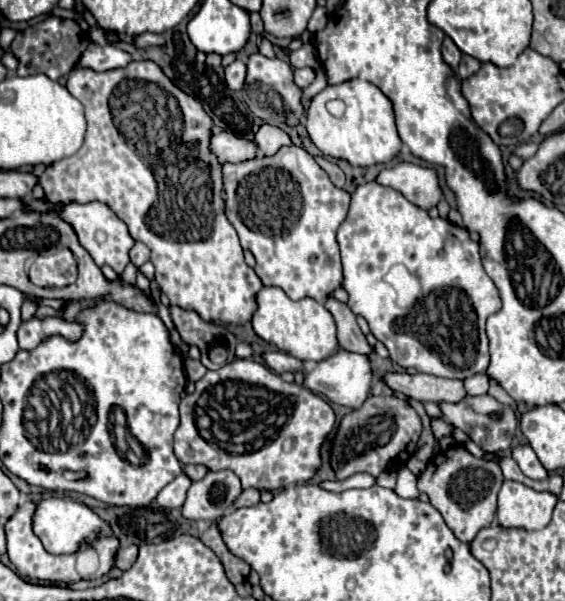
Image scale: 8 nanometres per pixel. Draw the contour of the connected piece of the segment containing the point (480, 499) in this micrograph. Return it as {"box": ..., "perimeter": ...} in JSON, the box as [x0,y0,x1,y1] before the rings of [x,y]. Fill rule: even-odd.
{"box":[418,447,502,543],"perimeter":[[[450,447],[436,453],[418,477],[418,491],[428,493],[430,503],[442,513],[456,539],[470,543],[482,527],[490,527],[496,515],[496,497],[502,487],[502,469],[494,461],[476,459],[464,447]]]}

